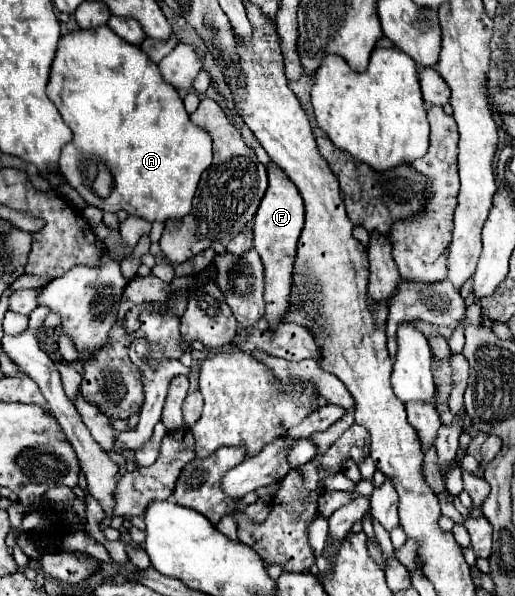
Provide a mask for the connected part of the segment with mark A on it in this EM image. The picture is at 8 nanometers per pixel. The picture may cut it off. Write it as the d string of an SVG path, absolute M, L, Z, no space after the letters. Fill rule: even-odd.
M102 25L94 27L94 31L76 29L62 35L50 71L52 73L46 87L48 97L60 111L64 123L72 129L72 141L62 147L60 171L66 181L84 197L84 201L102 211L118 213L124 209L130 215L138 215L150 221L182 219L188 215L200 175L212 163L212 139L206 131L190 123L190 115L186 113L178 91L174 91L174 87L162 79L158 65L150 61L150 57L138 45L118 39L110 27ZM88 163L104 163L110 169L110 197L104 199L94 193L94 169L90 169Z

